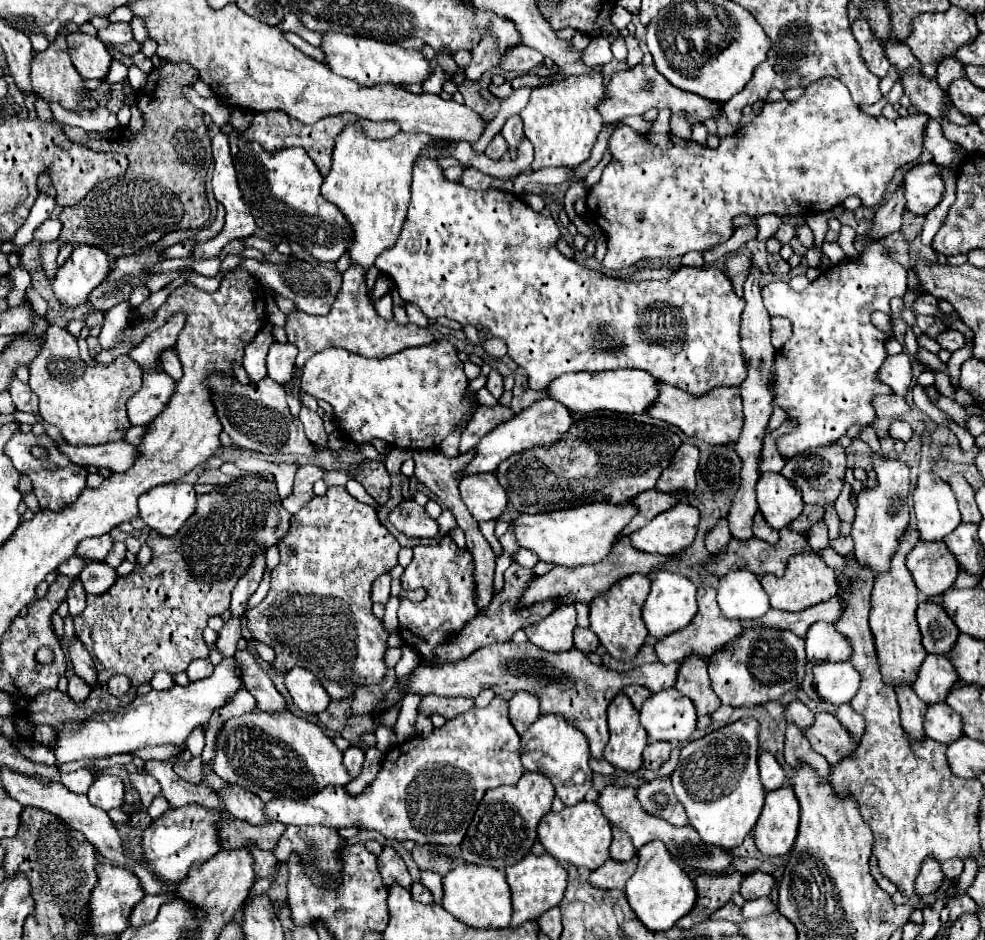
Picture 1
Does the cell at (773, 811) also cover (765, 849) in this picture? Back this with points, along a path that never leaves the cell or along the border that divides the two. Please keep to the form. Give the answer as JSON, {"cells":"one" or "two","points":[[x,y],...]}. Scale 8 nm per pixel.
{"cells":"one","points":[[764,840]]}

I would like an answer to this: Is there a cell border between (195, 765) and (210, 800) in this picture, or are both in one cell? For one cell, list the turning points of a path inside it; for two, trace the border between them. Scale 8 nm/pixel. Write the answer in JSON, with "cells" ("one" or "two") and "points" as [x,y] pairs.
{"cells":"two","points":[[173,765],[174,773],[176,773],[178,777],[192,781],[193,784],[202,784],[204,782]]}

